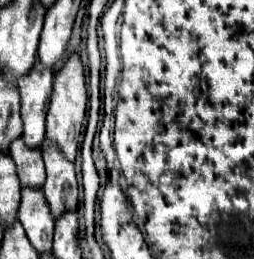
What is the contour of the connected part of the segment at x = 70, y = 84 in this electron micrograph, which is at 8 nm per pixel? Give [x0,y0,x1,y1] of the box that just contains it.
[45,55,87,161]

